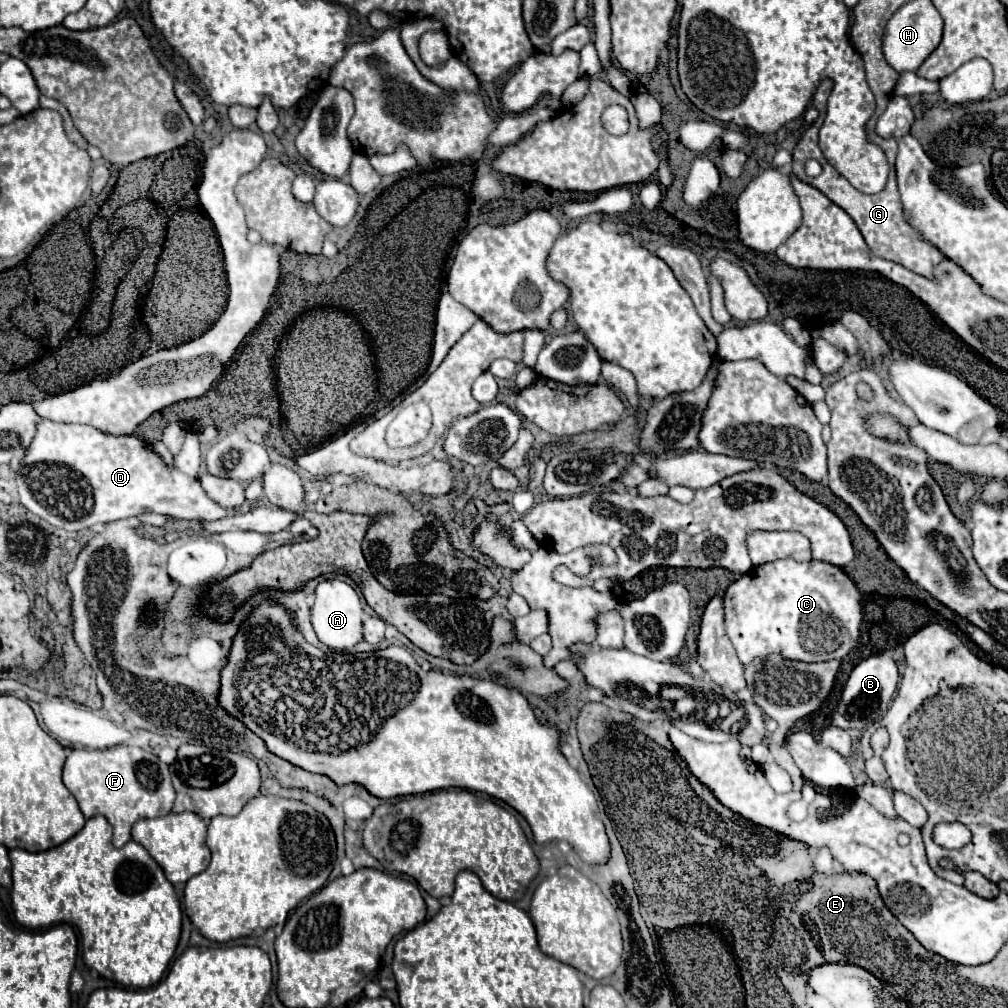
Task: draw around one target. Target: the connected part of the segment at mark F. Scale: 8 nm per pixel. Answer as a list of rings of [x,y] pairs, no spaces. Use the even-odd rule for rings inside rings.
[[[132,746],[72,750],[64,764],[64,786],[80,804],[84,818],[104,816],[112,824],[112,844],[116,848],[122,848],[130,840],[130,828],[134,822],[166,816],[174,804],[174,788],[168,766],[160,762],[158,756]]]

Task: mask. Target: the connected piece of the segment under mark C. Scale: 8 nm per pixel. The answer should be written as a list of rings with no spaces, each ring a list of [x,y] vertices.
[[[774,560],[752,568],[724,594],[726,634],[742,664],[778,652],[790,660],[842,660],[858,642],[862,594],[840,568],[822,560]]]

